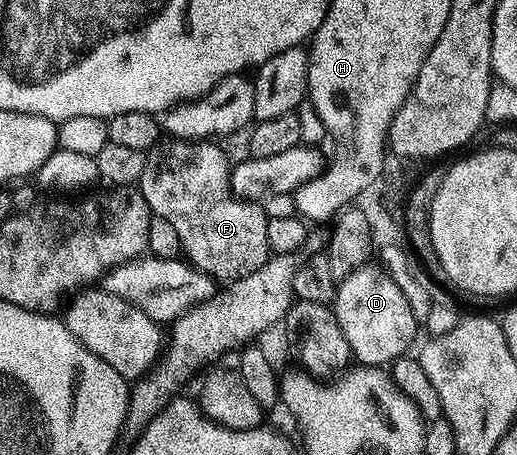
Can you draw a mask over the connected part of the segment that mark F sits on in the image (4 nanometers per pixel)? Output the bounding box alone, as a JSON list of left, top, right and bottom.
[139,139,271,283]

